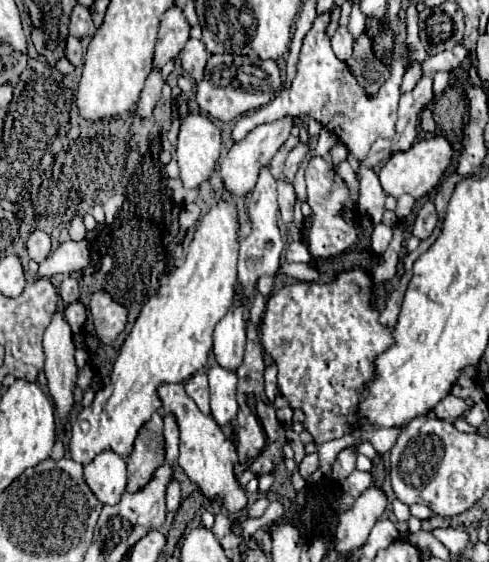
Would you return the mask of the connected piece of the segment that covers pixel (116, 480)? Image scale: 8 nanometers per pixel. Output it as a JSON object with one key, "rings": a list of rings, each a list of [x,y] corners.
{"rings":[[[103,450],[89,464],[85,464],[83,476],[87,486],[103,504],[117,504],[125,492],[125,460],[113,450]]]}

